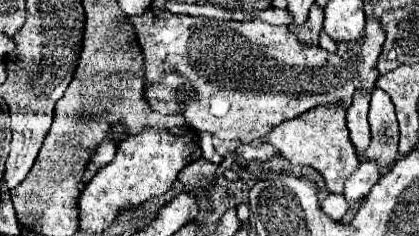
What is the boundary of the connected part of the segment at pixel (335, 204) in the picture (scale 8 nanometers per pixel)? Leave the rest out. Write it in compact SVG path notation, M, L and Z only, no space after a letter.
M329 194L323 202L321 202L321 208L327 216L331 216L333 220L341 220L343 214L347 212L347 202L343 198L343 194Z

